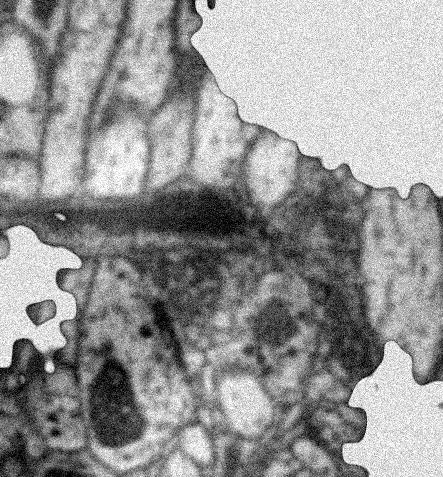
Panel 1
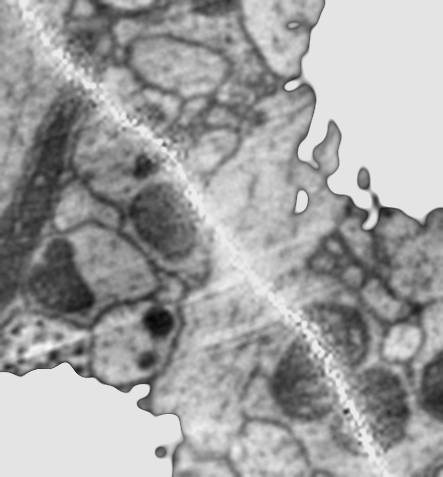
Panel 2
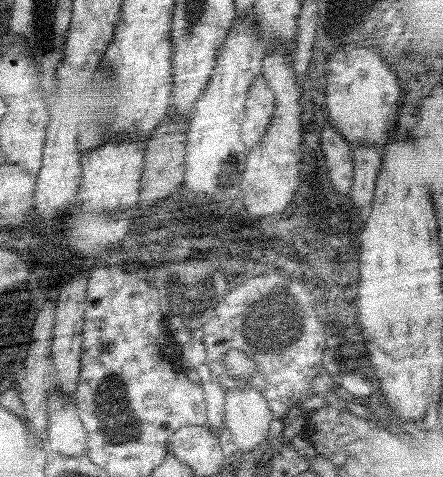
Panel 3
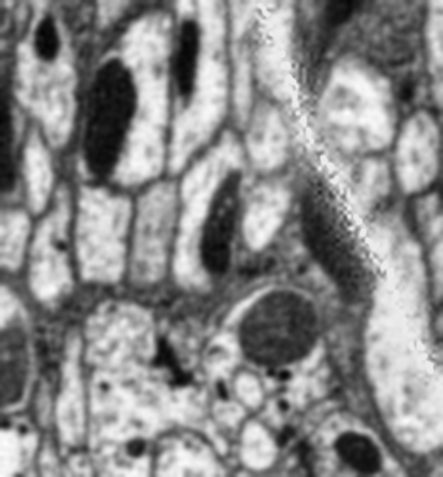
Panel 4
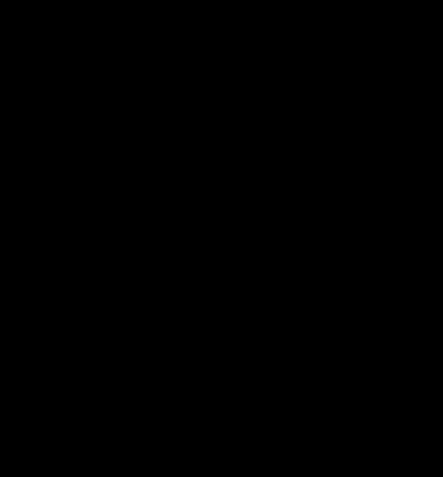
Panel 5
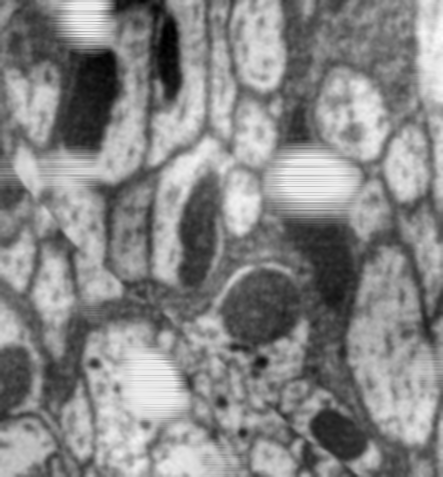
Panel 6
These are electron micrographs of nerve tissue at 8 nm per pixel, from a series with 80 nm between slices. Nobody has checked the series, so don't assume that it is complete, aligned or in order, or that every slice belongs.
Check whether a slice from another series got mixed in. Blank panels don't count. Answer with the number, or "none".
2

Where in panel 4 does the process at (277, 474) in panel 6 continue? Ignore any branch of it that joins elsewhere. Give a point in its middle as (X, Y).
(259, 451)

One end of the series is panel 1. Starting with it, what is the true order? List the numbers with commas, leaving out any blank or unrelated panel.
1, 3, 4, 6

